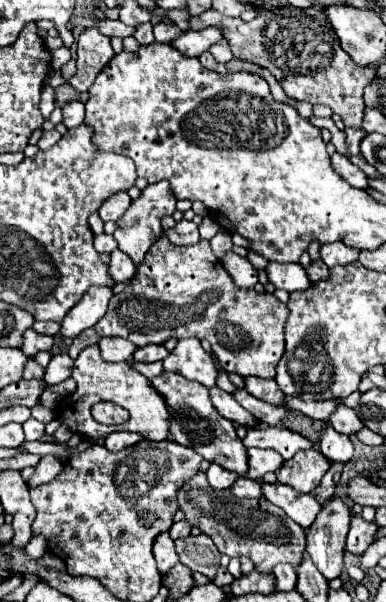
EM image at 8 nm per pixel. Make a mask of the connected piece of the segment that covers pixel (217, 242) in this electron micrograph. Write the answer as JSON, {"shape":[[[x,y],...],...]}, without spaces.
{"shape":[[[224,229],[214,239],[210,240],[210,245],[214,249],[214,255],[218,257],[218,260],[221,260],[234,246],[232,239],[230,239],[230,233],[224,231]]]}

